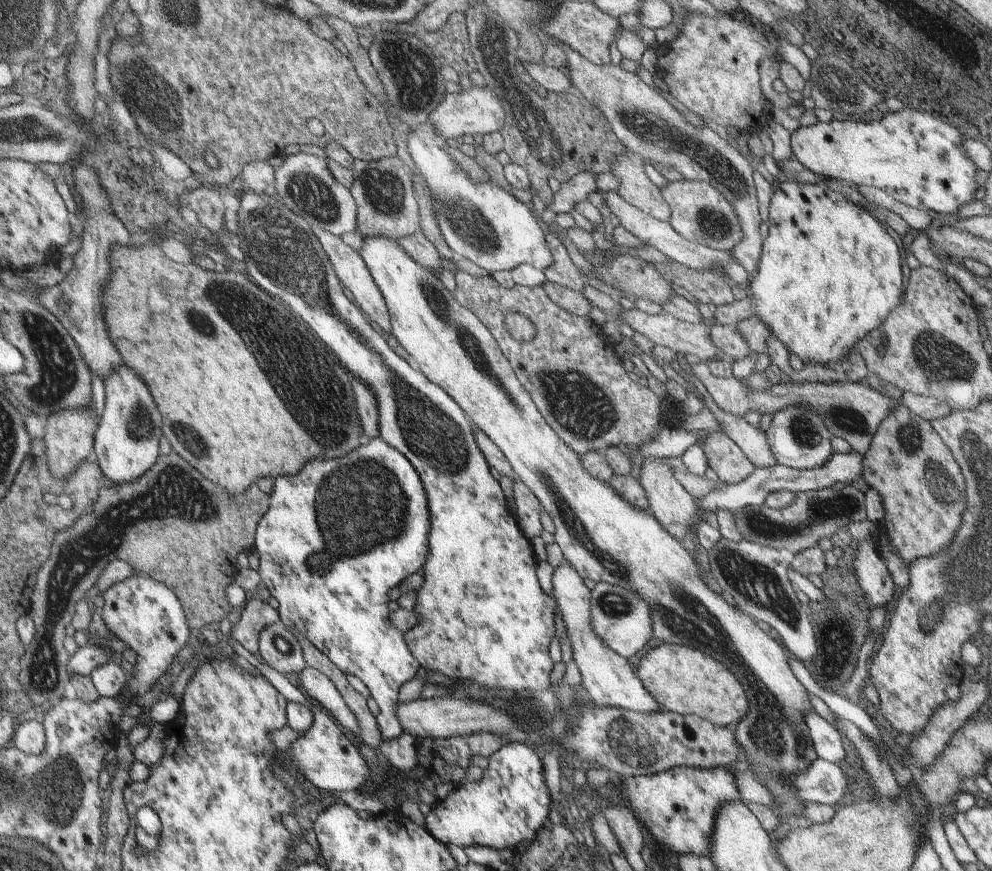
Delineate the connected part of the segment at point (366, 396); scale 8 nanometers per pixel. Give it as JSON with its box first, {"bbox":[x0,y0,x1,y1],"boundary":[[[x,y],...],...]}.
{"bbox":[352,377,379,439],"boundary":[[[352,377],[353,390],[357,400],[357,412],[360,415],[361,428],[366,439],[379,435],[379,407],[376,396],[365,381]]]}

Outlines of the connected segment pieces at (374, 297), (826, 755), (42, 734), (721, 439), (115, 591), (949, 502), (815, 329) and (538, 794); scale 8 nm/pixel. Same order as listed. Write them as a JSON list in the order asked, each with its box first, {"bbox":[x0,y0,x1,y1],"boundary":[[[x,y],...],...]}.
[{"bbox":[316,229,391,332],"boundary":[[[316,229],[317,236],[320,238],[322,245],[325,247],[327,254],[333,261],[335,270],[341,279],[341,282],[350,289],[350,292],[354,295],[354,301],[358,304],[358,307],[362,308],[362,311],[369,316],[371,322],[376,322],[384,330],[391,332],[391,317],[387,310],[384,298],[380,293],[380,290],[376,287],[368,268],[365,266],[363,259],[359,256],[359,253],[350,248],[350,244],[344,242],[344,238],[340,235],[334,234],[330,230]]]},{"bbox":[805,711,846,765],"boundary":[[[815,711],[805,717],[806,725],[820,759],[838,765],[846,759],[846,748],[840,733]]]},{"bbox":[15,715,49,755],"boundary":[[[31,715],[22,718],[17,728],[15,747],[27,754],[42,755],[49,742],[44,722]]]},{"bbox":[704,431,754,483],"boundary":[[[711,431],[705,443],[704,451],[709,467],[718,475],[719,481],[740,483],[754,472],[752,462],[726,434]]]},{"bbox":[104,576,192,695],"boundary":[[[136,576],[114,584],[104,593],[107,604],[105,623],[125,643],[134,648],[140,656],[135,674],[130,675],[131,695],[144,695],[161,680],[168,668],[181,657],[186,656],[192,636],[189,619],[180,598],[161,581],[148,576]]]},{"bbox":[862,406,968,567],"boundary":[[[896,406],[890,412],[889,416],[880,422],[880,425],[874,434],[870,449],[864,455],[864,474],[862,474],[862,476],[865,479],[867,486],[871,487],[881,499],[883,519],[877,526],[880,528],[881,532],[885,532],[883,536],[885,537],[887,535],[891,546],[897,551],[899,558],[906,567],[909,567],[909,563],[915,562],[918,559],[934,557],[953,544],[957,537],[957,533],[961,529],[961,524],[964,522],[965,510],[968,508],[968,484],[966,483],[964,472],[954,459],[953,452],[949,450],[949,446],[946,444],[945,440],[934,431],[930,421],[920,418],[920,416],[914,414],[914,412],[910,411],[906,406]]]},{"bbox":[748,177,904,368],"boundary":[[[783,177],[777,182],[778,187],[772,196],[770,204],[770,231],[763,241],[761,258],[758,260],[756,269],[752,275],[752,280],[748,286],[750,296],[756,306],[756,313],[761,316],[763,322],[770,327],[772,335],[782,341],[788,351],[794,352],[803,361],[803,364],[810,364],[813,368],[818,366],[829,365],[831,361],[845,361],[849,357],[852,348],[856,348],[856,344],[863,337],[866,337],[876,328],[884,324],[884,320],[889,316],[890,312],[897,308],[902,296],[902,284],[904,284],[904,276],[902,276],[902,262],[900,262],[900,252],[898,246],[894,242],[894,238],[890,238],[890,232],[878,222],[874,220],[874,216],[866,209],[856,206],[854,202],[848,200],[846,196],[830,190],[822,182],[818,184],[802,184],[796,180],[788,180]]]},{"bbox":[426,743,550,850],"boundary":[[[511,743],[502,746],[489,758],[489,766],[484,770],[484,777],[478,782],[467,784],[460,782],[446,799],[434,804],[426,816],[426,829],[446,845],[458,847],[485,846],[494,850],[514,849],[518,844],[534,841],[540,826],[548,823],[550,812],[550,790],[544,780],[544,764],[536,748],[528,744]]]}]

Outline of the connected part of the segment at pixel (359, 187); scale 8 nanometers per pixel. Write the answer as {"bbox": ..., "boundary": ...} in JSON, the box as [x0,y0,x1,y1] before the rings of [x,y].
{"bbox":[350,156,421,241],"boundary":[[[398,156],[378,161],[354,160],[352,173],[354,183],[350,194],[357,207],[357,230],[362,239],[369,235],[381,235],[398,241],[404,236],[421,232],[420,210],[413,188],[412,172]]]}

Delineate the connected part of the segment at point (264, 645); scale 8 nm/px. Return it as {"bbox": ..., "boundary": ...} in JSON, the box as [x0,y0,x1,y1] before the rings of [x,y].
{"bbox":[260,623,309,677],"boundary":[[[283,623],[270,625],[260,634],[261,660],[281,674],[294,677],[309,665],[299,636]]]}

